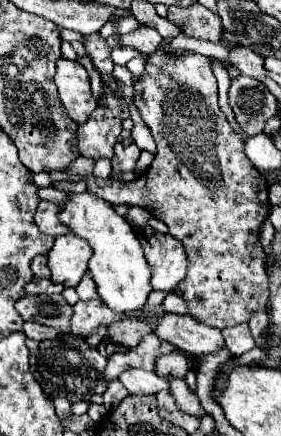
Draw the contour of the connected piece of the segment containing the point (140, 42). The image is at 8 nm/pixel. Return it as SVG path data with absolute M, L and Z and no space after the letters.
M147 26L139 28L137 32L121 36L121 44L123 46L133 46L133 48L141 50L143 54L155 52L161 46L161 42L163 42L161 34L157 30L153 30L153 28L147 28Z

